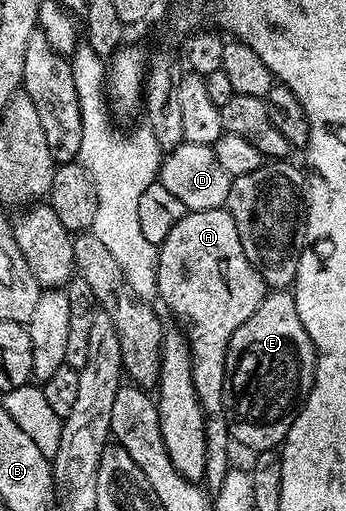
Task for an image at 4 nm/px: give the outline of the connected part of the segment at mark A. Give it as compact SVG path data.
M224 208L205 209L204 211L188 211L181 217L181 221L177 221L177 225L173 225L173 229L169 232L169 237L165 237L165 241L158 244L159 264L157 265L157 295L163 303L179 318L178 326L182 328L187 336L187 342L191 345L191 364L193 365L193 387L197 393L197 401L203 410L203 420L205 421L205 441L207 442L207 460L205 461L205 487L208 492L216 493L221 489L221 483L225 481L229 470L231 455L227 450L233 447L231 437L231 425L229 422L228 412L225 410L225 404L228 402L227 394L227 346L233 337L233 333L237 333L237 329L241 329L241 325L245 325L245 321L249 321L249 317L253 317L253 313L257 313L257 305L261 305L261 301L269 294L269 288L266 281L261 277L261 273L257 273L257 269L249 261L249 257L245 257L245 249L241 249L241 237L237 237L237 225L233 221L233 217Z

